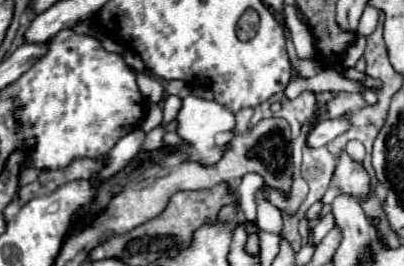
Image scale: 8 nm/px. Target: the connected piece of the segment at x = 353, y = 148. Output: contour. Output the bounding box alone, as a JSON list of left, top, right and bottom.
[346,140,366,161]

